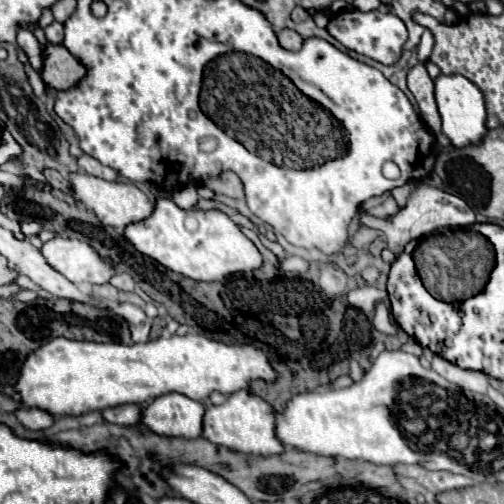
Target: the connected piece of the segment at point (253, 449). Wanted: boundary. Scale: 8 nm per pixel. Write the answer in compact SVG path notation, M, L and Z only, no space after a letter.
M240 390L238 394L230 394L224 404L206 406L206 414L202 420L202 438L218 444L230 446L230 450L238 450L238 454L282 454L284 446L280 446L274 436L274 410L268 402L252 394L250 390Z

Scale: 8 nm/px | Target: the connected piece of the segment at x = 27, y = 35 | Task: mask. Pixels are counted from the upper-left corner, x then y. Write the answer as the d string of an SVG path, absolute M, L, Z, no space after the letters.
M18 28L18 46L28 54L30 58L30 64L36 72L42 70L42 58L40 58L40 44L38 40L34 38L34 34L28 30L28 28Z

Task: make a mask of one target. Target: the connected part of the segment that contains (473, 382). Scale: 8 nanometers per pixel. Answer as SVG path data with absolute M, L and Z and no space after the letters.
M438 354L432 358L432 370L436 370L448 382L452 382L452 384L456 384L464 390L472 390L472 392L478 392L478 394L486 394L486 390L488 390L488 376L484 372L464 370L454 362L446 362Z

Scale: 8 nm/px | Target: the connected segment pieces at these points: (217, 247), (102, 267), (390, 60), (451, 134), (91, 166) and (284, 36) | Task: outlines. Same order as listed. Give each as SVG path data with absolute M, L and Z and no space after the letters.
M158 196L150 218L126 226L124 238L144 256L160 262L164 268L192 280L222 280L234 272L246 272L262 266L262 254L240 232L240 228L220 210L182 210L172 198Z
M56 236L42 244L40 254L54 270L74 284L106 284L116 274L116 270L82 240Z
M346 10L340 14L334 14L332 20L328 22L328 32L342 42L346 48L370 56L372 60L378 60L382 64L394 64L400 58L402 46L408 38L404 22L390 14L388 10L370 10L370 12L360 12L360 10Z
M440 74L434 80L434 98L436 106L442 118L442 132L450 138L450 142L456 148L468 146L468 144L478 144L482 136L488 132L486 130L486 106L484 106L484 96L482 92L464 76L460 74Z
M82 154L78 158L78 168L90 176L96 176L96 178L102 178L102 180L116 180L118 174L112 170L112 168L106 168L102 166L98 160L94 160L92 156L86 156Z
M284 28L284 30L278 32L278 42L280 42L280 46L286 48L286 50L300 50L300 48L302 48L300 42L304 42L304 40L302 40L302 36L300 36L298 32Z

